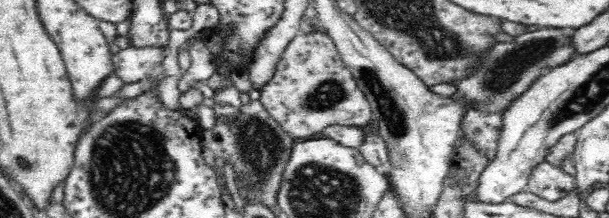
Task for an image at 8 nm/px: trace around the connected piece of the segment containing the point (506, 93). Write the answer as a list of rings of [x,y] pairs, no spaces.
[[[538,29],[518,37],[514,43],[498,43],[498,47],[495,46],[483,59],[478,72],[454,83],[458,91],[455,94],[457,97],[462,96],[478,104],[474,110],[466,111],[466,116],[462,119],[461,137],[472,138],[476,146],[488,152],[492,160],[501,127],[502,111],[545,71],[572,59],[574,48],[570,43],[570,36],[560,35],[560,31],[556,29]]]

